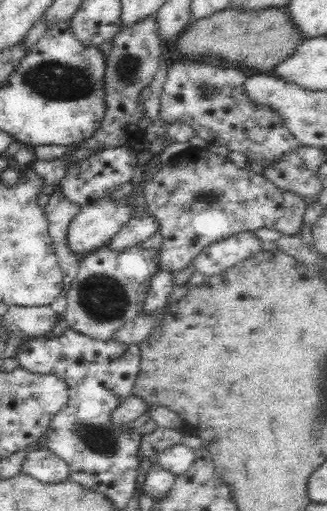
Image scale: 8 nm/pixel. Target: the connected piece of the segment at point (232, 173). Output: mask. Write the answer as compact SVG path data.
M190 145L179 148L177 154L162 165L151 181L145 182L143 196L146 199L149 215L156 220L158 232L163 237L159 249L160 269L172 273L187 267L203 247L221 241L233 233L243 231L259 233L264 228L275 229L284 235L301 233L301 222L308 202L287 191L280 191L264 175L248 168L241 169L227 156L221 157L211 153L208 148L195 148Z

